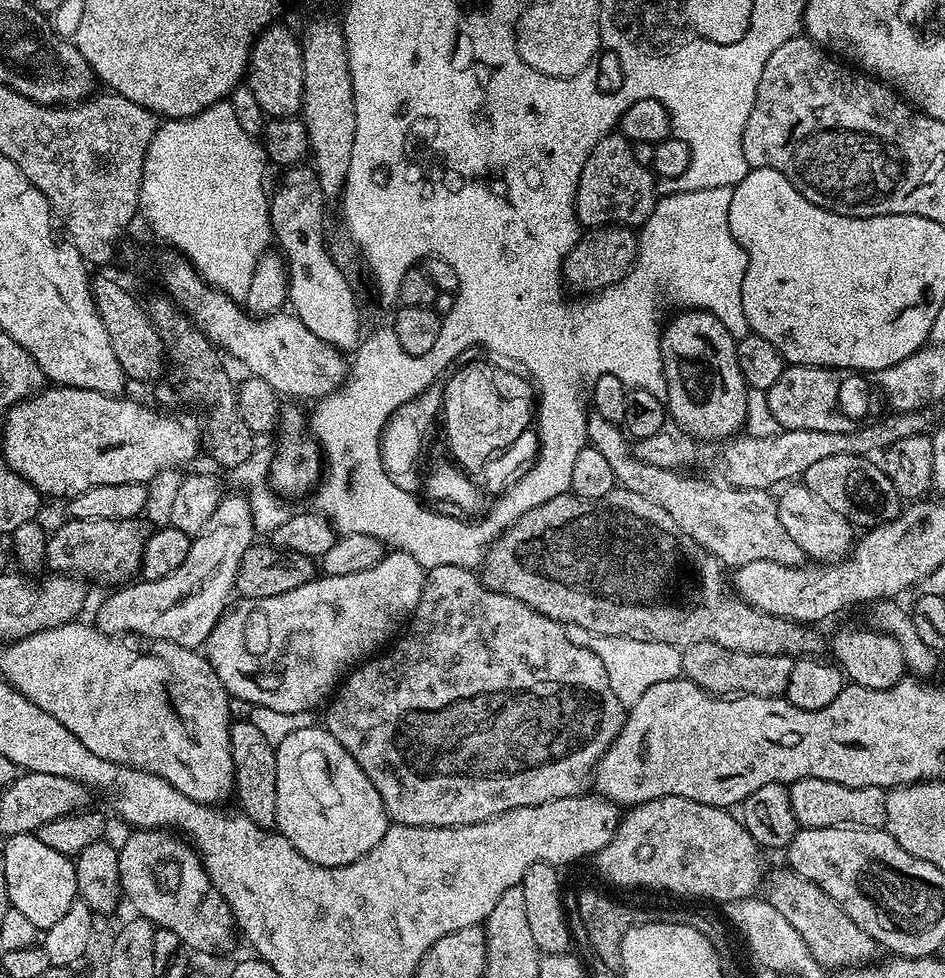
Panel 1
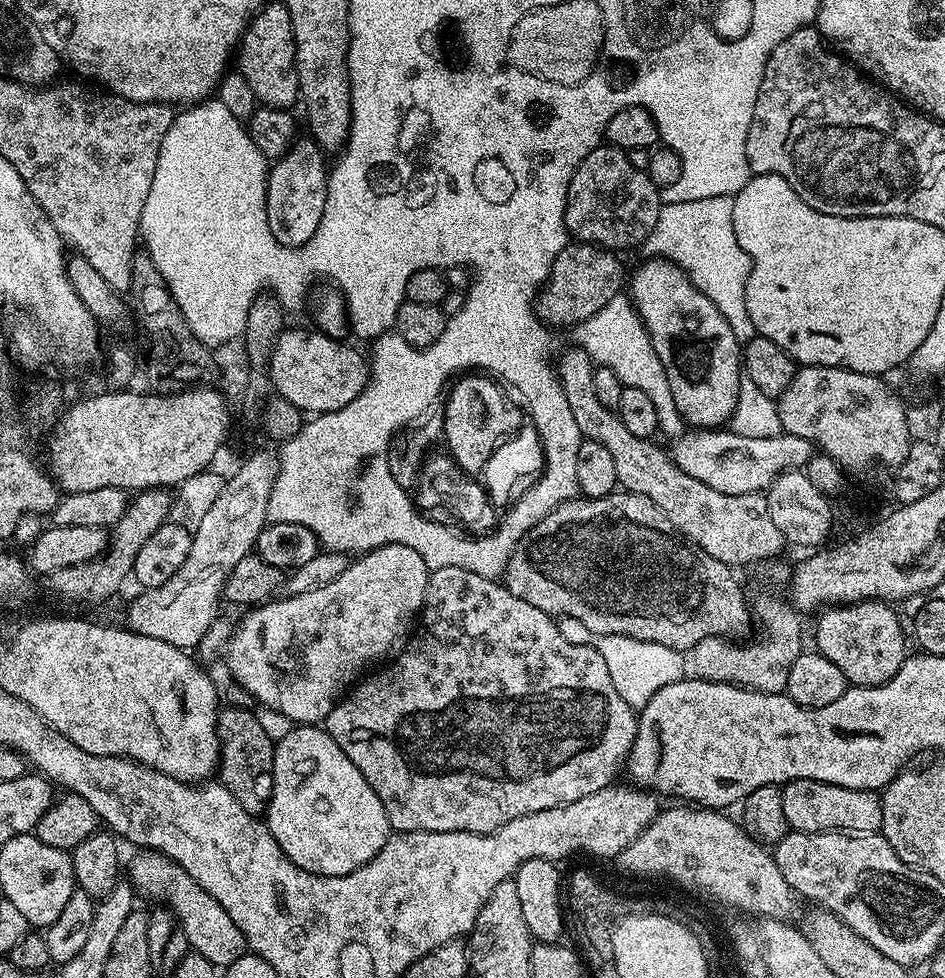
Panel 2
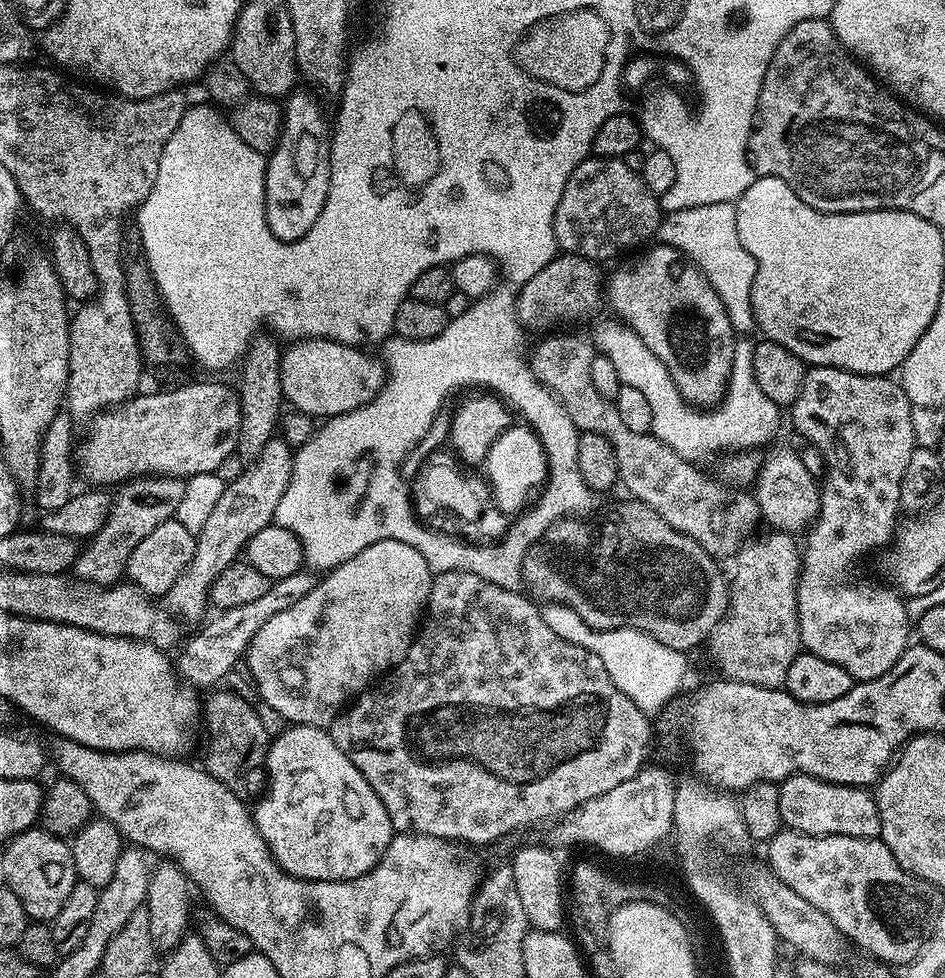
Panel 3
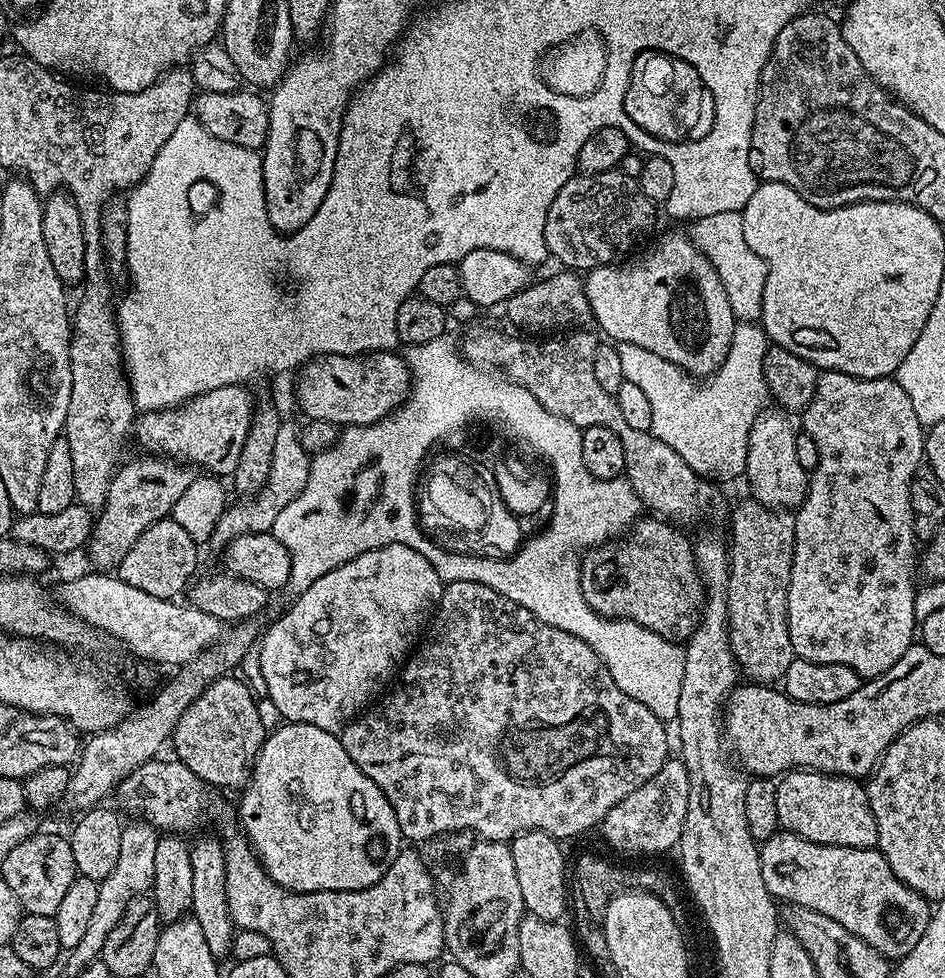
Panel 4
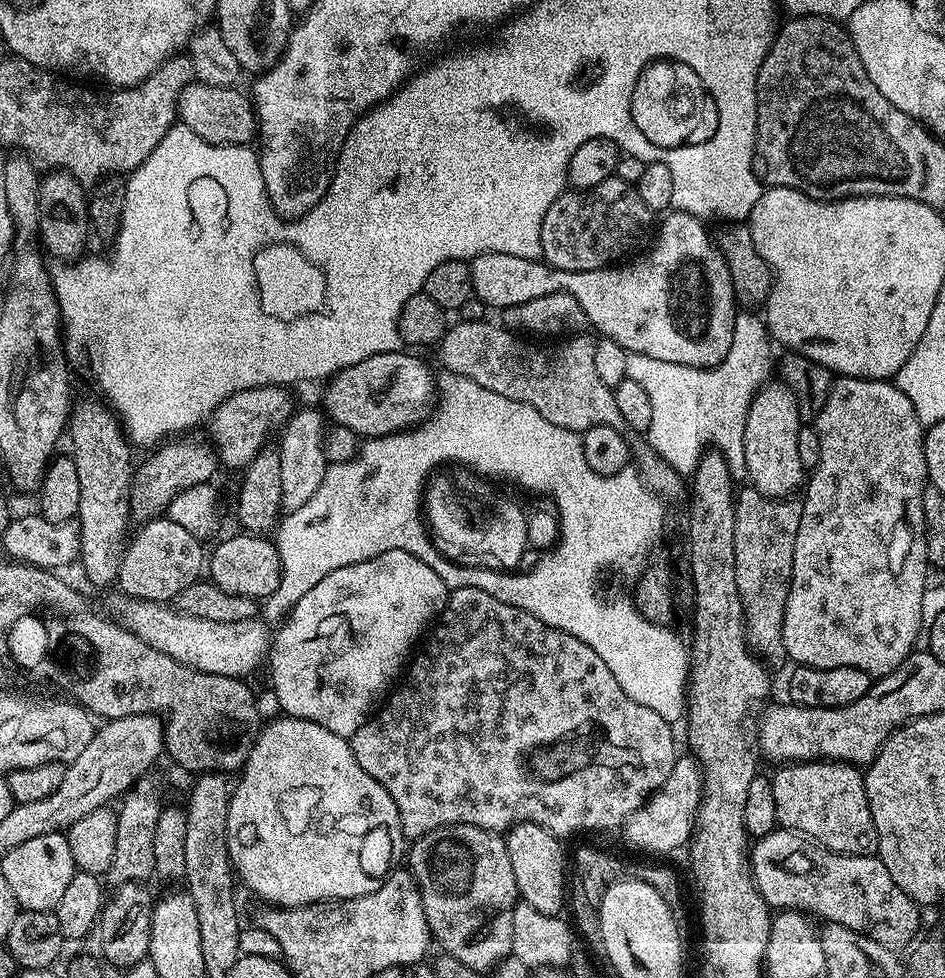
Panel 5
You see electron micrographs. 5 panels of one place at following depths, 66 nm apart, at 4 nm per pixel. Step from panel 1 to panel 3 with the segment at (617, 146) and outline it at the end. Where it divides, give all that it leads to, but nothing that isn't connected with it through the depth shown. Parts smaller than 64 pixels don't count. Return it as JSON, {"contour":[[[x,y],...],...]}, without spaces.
{"contour":[[[600,156],[586,159],[570,176],[572,182],[566,185],[566,190],[562,190],[562,198],[554,214],[557,249],[572,248],[572,251],[582,252],[588,256],[610,256],[620,249],[636,244],[661,224],[662,209],[659,199],[646,186],[640,174],[626,166],[623,158]]]}

